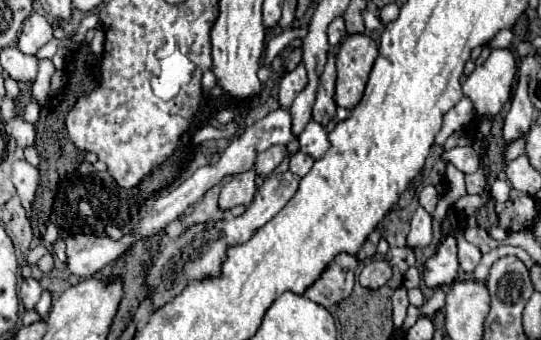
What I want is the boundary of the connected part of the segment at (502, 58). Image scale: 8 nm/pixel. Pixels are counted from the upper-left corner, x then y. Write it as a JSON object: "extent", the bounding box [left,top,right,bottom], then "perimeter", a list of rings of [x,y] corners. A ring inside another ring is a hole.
{"extent":[463,49,515,117],"perimeter":[[[491,49],[487,61],[467,77],[463,93],[475,103],[477,117],[497,115],[511,97],[515,79],[515,57],[509,49]]]}

